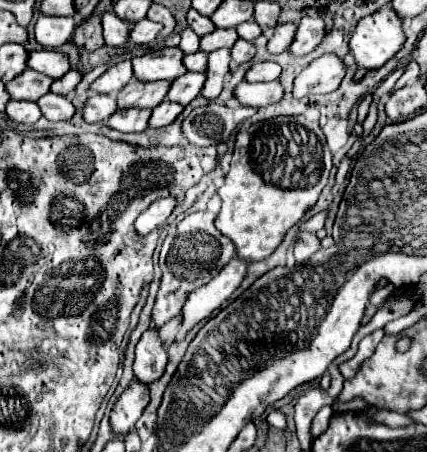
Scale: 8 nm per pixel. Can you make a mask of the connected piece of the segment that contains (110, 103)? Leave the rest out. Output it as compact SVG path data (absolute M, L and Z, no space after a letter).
M92 95L84 105L84 119L86 123L100 123L100 121L108 121L108 117L112 117L112 113L116 111L118 111L116 97Z

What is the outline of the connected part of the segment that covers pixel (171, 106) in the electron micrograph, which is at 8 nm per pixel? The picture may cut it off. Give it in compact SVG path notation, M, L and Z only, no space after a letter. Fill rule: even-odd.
M164 99L154 111L152 111L152 117L150 117L150 127L166 127L170 125L172 121L176 121L176 117L184 111L184 105L176 105L168 99Z

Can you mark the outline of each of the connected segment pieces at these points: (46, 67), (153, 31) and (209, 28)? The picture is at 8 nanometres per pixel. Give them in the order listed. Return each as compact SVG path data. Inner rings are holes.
M54 49L32 51L30 59L28 59L28 67L38 73L44 73L52 79L60 79L60 77L64 77L64 73L68 73L72 69L68 55L54 51Z
M142 19L142 21L138 21L138 23L132 25L130 39L134 43L150 43L150 41L154 41L158 37L160 29L162 29L160 23L154 23L150 19Z
M190 9L190 11L188 11L188 25L190 25L200 37L204 37L206 33L212 33L212 31L216 29L216 25L210 21L210 17L200 15L196 9Z

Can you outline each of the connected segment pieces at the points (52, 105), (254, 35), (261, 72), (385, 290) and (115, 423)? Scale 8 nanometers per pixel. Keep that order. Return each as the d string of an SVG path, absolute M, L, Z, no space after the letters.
M46 93L46 97L40 97L36 103L40 105L42 115L48 117L48 121L66 121L66 119L72 119L76 113L76 107L72 105L72 101L68 101L62 95Z
M246 21L246 23L238 25L236 31L238 31L238 37L246 39L246 41L256 41L262 35L262 29L256 25L256 21Z
M256 63L252 69L246 73L246 81L250 83L268 83L268 81L278 81L282 75L282 67L278 63Z
M387 283L385 287L378 287L376 291L372 294L370 302L375 306L380 305L388 298L391 290L394 290L394 285L392 285L392 283Z
M132 381L124 393L118 397L112 413L110 413L110 425L112 433L126 435L128 429L140 419L144 407L148 405L148 387L140 385L140 381Z

